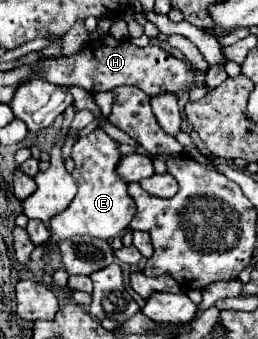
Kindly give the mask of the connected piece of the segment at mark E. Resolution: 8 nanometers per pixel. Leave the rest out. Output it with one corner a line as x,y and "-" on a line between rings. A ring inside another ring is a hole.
96,128
92,134
80,138
72,148
72,158
76,164
72,176
78,184
78,192
66,210
62,210
60,214
50,218
50,222
48,222
50,240
46,242
46,246
38,246
32,252
34,262
42,260
48,252
52,252
52,248
58,246
60,240
66,240
72,236
90,234
92,238
108,238
110,240
130,226
130,220
136,212
136,204
126,192
128,184
122,182
122,178
118,178
114,174
114,168
120,160
118,142
114,142
102,128

